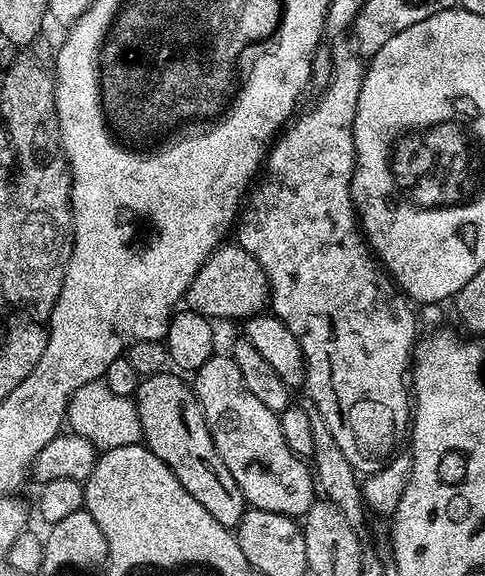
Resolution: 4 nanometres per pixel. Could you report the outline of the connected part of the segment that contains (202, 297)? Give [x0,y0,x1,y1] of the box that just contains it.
[186,245,270,321]

